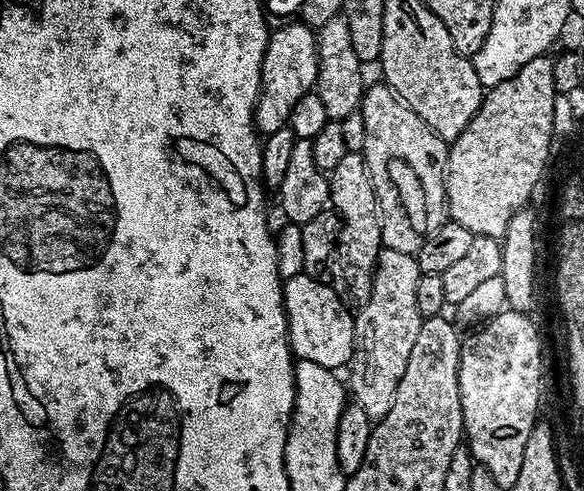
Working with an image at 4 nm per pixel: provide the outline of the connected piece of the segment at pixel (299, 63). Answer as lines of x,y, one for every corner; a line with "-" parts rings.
300,22
282,23
269,33
267,50
263,54
259,94
253,107
253,123
262,137
286,127
291,106
303,98
303,94
314,91
317,82
317,38
314,29

